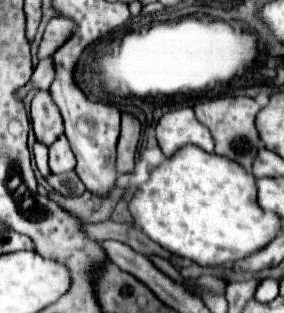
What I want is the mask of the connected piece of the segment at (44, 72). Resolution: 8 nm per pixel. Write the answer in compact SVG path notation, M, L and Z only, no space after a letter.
M43 58L43 60L39 60L39 64L37 64L37 68L35 68L35 72L33 72L31 82L29 82L27 86L19 88L17 98L23 100L23 98L27 96L29 90L39 88L39 86L47 86L47 88L49 88L49 84L53 82L53 72L55 72L55 70L53 70L53 60L51 60L51 58Z

